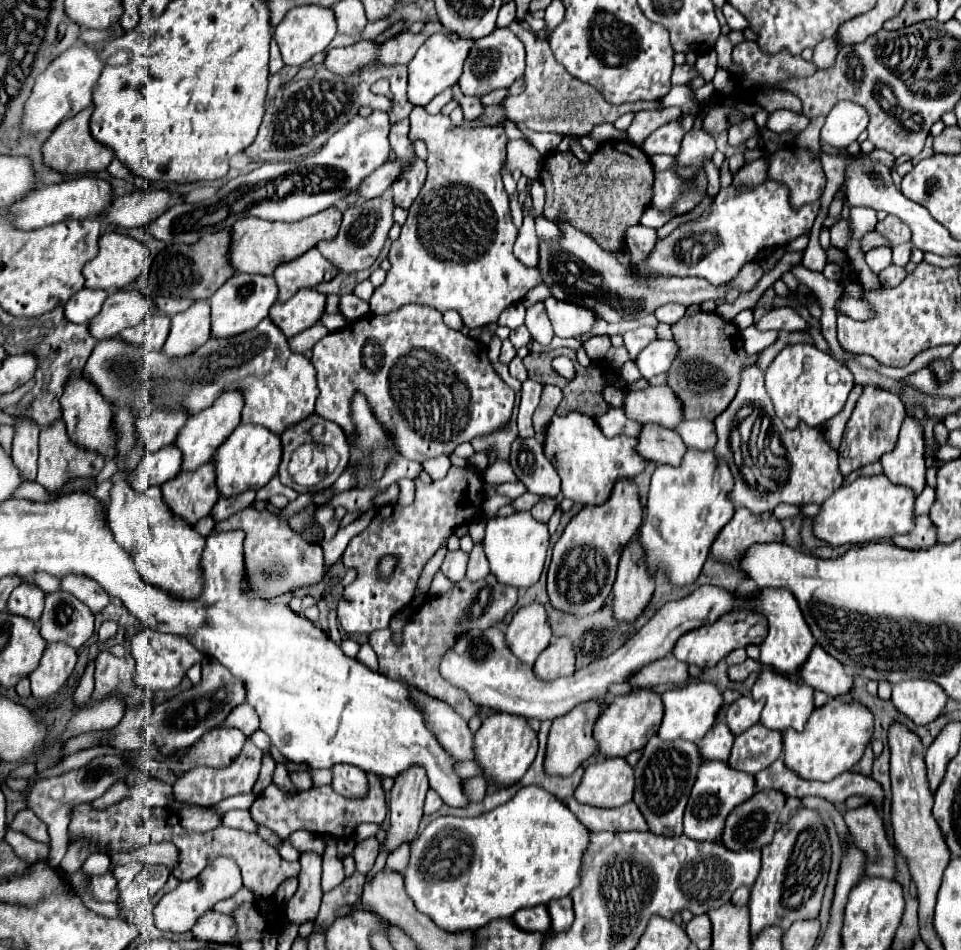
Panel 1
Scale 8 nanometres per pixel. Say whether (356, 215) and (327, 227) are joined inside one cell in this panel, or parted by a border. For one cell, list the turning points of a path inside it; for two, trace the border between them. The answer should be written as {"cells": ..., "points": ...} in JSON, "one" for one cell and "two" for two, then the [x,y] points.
{"cells":"two","points":[[315,247],[320,241],[332,241],[333,238],[336,238],[336,235],[338,234],[342,222],[343,208]]}

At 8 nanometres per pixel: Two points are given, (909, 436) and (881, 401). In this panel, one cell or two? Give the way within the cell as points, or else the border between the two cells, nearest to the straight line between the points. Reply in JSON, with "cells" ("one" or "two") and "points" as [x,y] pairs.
{"cells":"two","points":[[880,461],[881,456],[883,456],[883,454],[892,452],[893,448],[896,446],[896,441],[906,415]]}

